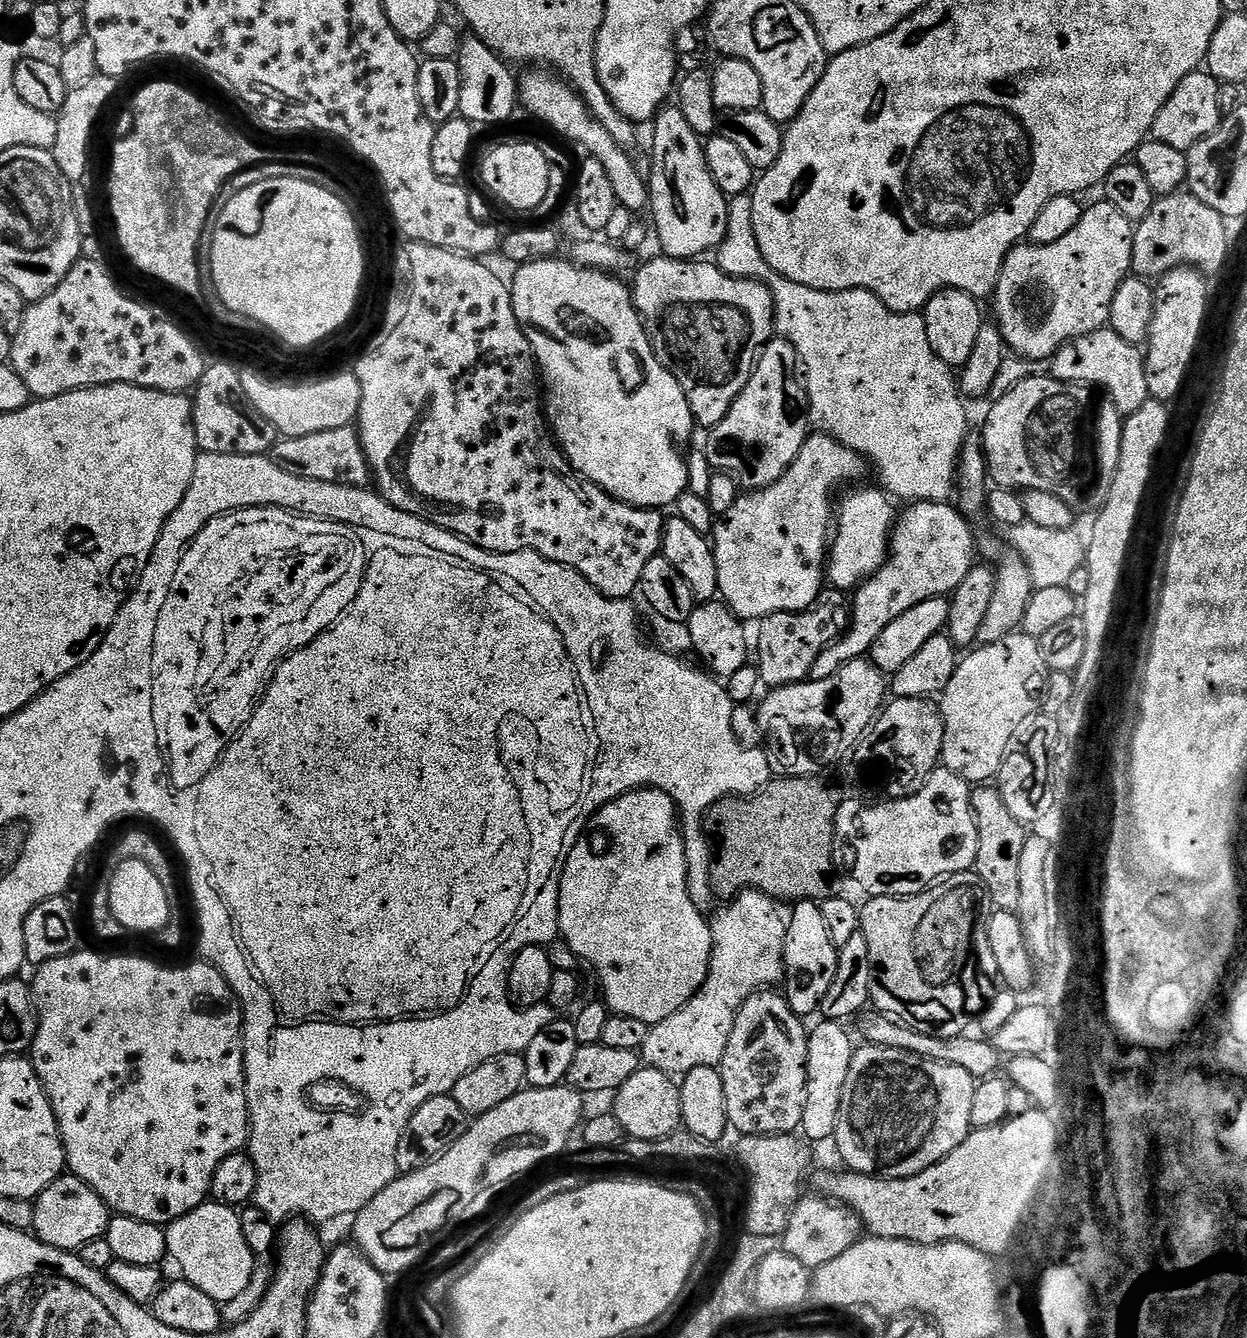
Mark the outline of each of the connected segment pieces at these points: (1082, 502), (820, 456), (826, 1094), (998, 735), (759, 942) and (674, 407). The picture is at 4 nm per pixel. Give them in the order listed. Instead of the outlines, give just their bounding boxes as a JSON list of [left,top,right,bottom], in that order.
[[982,375,1124,513],[710,431,865,622],[802,1019,854,1141],[939,630,1050,786],[642,890,788,1078],[510,258,694,510]]

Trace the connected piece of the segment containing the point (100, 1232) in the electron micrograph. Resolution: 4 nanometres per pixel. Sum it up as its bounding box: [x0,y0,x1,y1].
[32,1174,110,1252]

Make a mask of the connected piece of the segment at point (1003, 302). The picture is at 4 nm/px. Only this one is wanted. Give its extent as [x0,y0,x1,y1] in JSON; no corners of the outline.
[994,202,1133,360]

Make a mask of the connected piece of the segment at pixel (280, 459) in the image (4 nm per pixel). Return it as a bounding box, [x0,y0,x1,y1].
[270,424,372,488]

